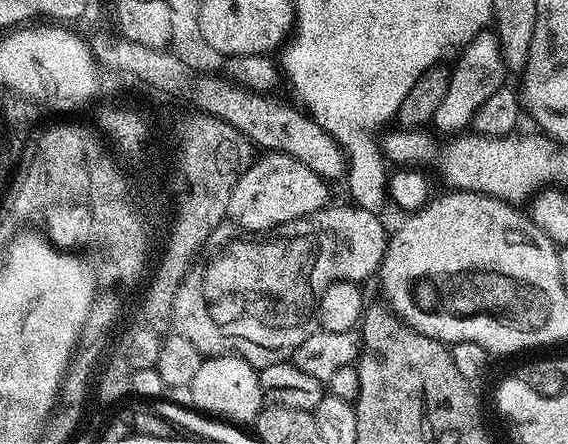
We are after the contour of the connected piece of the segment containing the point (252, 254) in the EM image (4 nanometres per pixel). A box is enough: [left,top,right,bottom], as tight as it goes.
[172,203,388,370]

